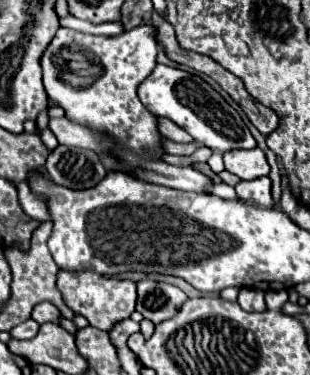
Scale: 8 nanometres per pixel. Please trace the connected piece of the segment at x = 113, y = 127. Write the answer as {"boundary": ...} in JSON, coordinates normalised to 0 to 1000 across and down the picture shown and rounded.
{"boundary":[[[452,67],[426,83],[400,83],[368,99],[323,99],[323,93],[284,93],[252,88],[232,77],[187,77],[161,120],[148,125],[135,147],[135,205],[142,205],[142,237],[161,264],[174,264],[194,285],[206,285],[213,307],[232,323],[252,323],[265,333],[284,333],[297,344],[335,344],[342,355],[368,360],[368,371],[400,387],[419,403],[439,403],[445,413],[484,403],[516,408],[516,355],[503,344],[497,307],[477,301],[477,291],[452,275],[439,237],[445,227],[490,195],[503,179],[503,141],[510,120],[497,104],[497,67]]]}

